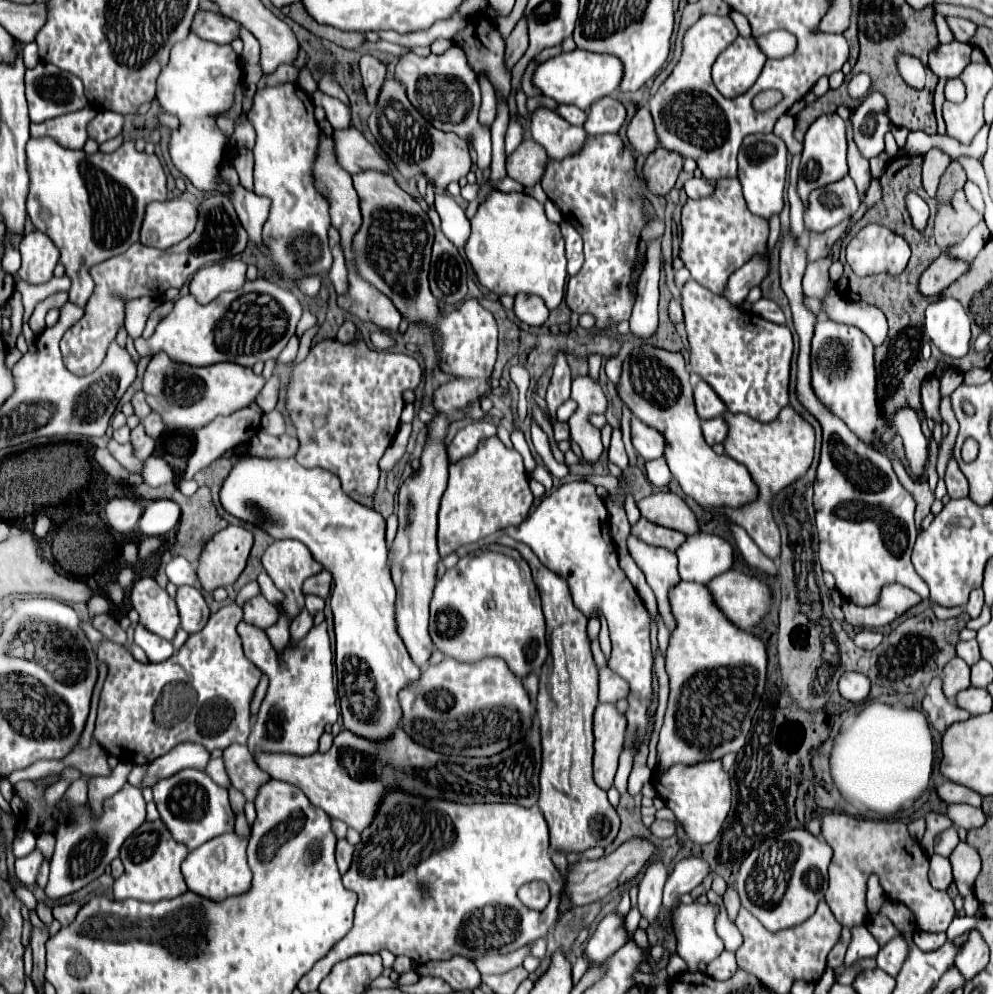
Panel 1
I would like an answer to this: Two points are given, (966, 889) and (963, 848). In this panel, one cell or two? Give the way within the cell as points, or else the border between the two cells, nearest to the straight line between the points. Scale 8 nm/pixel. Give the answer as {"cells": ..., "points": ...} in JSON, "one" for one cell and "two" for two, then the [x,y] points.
{"cells":"one","points":[[964,869]]}

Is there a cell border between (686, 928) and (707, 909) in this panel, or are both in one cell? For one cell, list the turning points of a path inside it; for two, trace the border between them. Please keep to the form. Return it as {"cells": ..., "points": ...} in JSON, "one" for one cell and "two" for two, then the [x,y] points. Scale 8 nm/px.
{"cells":"one","points":[[696,922]]}

